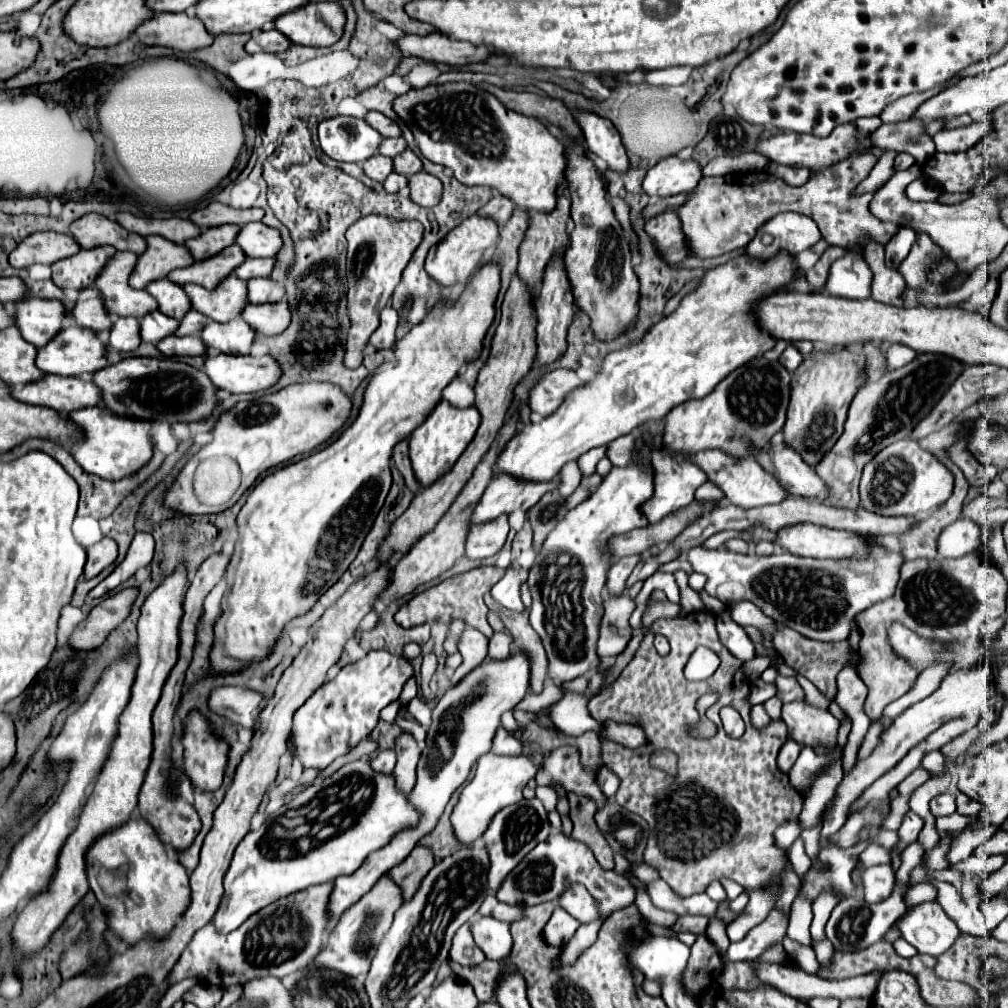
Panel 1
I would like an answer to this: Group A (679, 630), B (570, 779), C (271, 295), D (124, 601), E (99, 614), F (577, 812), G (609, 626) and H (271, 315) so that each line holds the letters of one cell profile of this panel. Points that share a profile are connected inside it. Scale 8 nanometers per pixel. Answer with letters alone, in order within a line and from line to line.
A
B
C
D E
F
G
H

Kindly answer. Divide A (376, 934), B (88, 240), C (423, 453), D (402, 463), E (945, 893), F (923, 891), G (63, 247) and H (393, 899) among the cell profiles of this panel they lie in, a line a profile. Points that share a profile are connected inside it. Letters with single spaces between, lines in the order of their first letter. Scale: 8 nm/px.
A H
B
C
D
E
F
G

